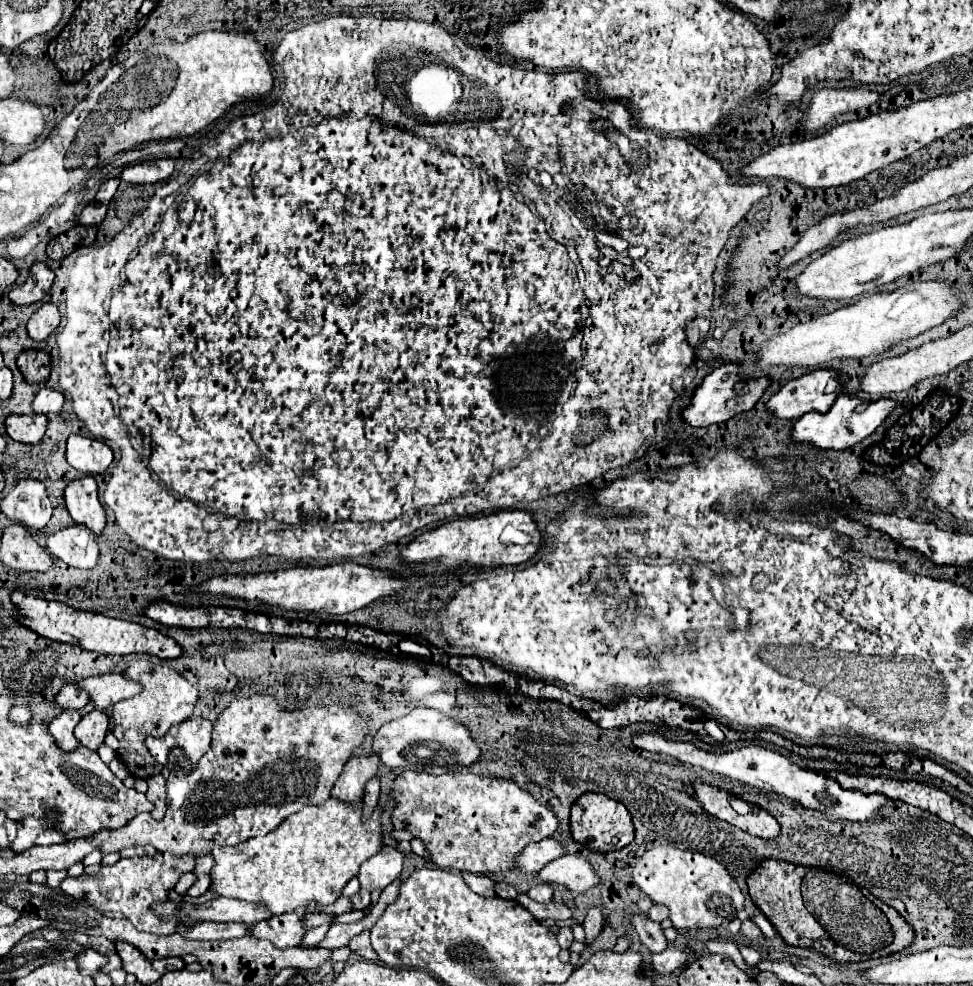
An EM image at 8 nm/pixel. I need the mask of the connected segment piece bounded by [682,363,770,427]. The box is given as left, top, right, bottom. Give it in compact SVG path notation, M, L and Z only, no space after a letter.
M728 363L728 365L716 367L708 377L704 377L702 385L694 391L690 405L682 411L682 419L692 427L708 427L712 423L722 423L722 421L728 421L740 413L750 411L756 405L756 401L762 397L762 393L766 391L770 381L766 377L750 379L750 381L746 381L746 393L738 393L736 391L736 385L740 381L738 371L740 371L738 363Z

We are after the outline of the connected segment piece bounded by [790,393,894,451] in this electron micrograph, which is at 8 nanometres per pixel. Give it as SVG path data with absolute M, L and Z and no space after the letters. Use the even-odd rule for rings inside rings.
M846 393L838 395L838 399L834 401L832 409L828 413L806 413L804 417L800 417L796 421L796 425L792 427L792 441L796 443L810 443L812 447L818 447L818 449L834 449L834 451L840 451L840 449L848 449L852 445L856 445L858 441L866 439L868 435L872 435L880 425L882 421L886 421L886 417L892 413L894 409L894 401L890 399L878 399L878 401L862 401L862 399L856 399L856 397L850 397Z

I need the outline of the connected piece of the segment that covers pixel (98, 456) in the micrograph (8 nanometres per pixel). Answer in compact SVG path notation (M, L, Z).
M82 435L68 437L68 463L82 473L102 473L112 463L112 449L96 439Z

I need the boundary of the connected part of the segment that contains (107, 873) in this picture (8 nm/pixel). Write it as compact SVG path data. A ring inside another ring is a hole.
M156 851L152 857L144 855L144 857L120 859L116 865L102 867L94 875L82 873L80 877L66 877L60 889L66 895L74 899L82 899L100 911L122 911L138 931L166 937L166 935L176 933L176 927L180 925L180 921L176 917L162 919L160 915L152 911L152 905L158 901L168 901L168 893L176 887L178 879L184 875L184 871L192 871L194 865L196 865L194 855L176 857L170 853Z

